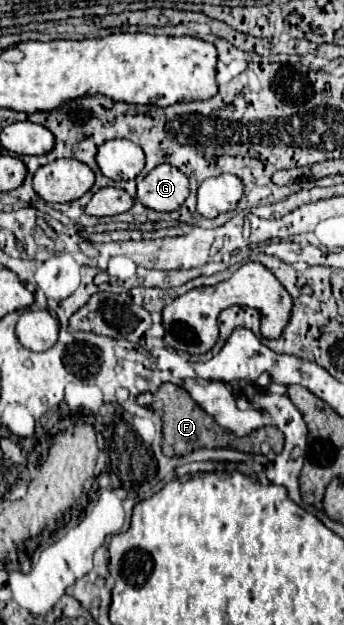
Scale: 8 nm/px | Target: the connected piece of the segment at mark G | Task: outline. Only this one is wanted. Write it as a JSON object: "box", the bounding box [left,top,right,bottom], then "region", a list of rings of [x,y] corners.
{"box":[138,164,188,212],"region":[[[160,164],[150,170],[148,176],[138,184],[138,200],[152,210],[172,212],[182,206],[188,198],[188,178],[170,164]]]}

